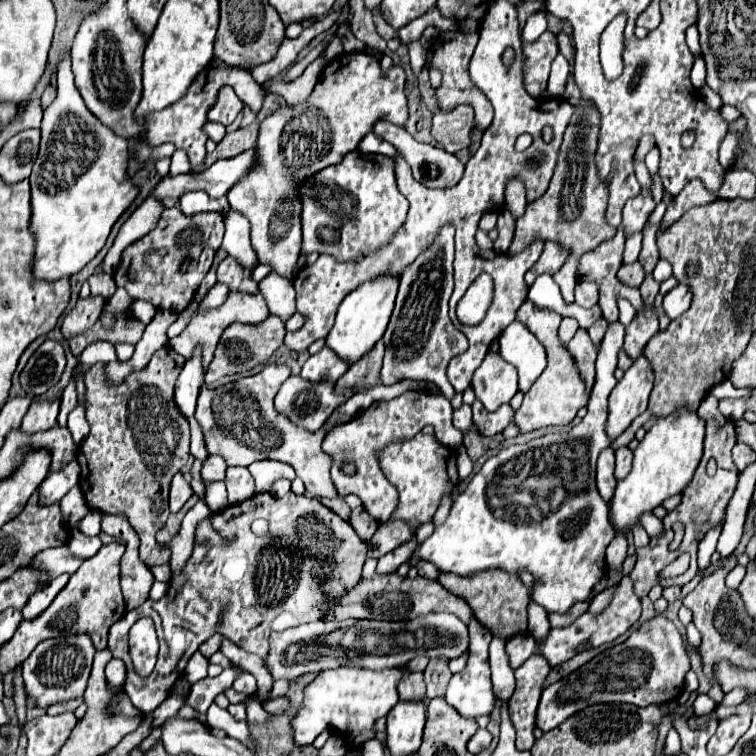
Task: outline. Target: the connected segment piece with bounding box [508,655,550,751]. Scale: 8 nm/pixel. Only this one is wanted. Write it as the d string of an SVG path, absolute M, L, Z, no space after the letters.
M532 655L522 667L514 671L516 675L516 691L508 703L510 719L516 730L516 747L520 751L526 751L534 745L534 721L536 721L536 709L540 701L540 681L546 679L550 673L548 663L544 659Z

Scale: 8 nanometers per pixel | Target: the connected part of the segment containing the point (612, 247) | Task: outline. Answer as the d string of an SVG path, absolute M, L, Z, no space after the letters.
M620 225L620 227L618 227L618 233L614 235L614 239L600 243L596 249L592 249L592 251L588 251L588 253L584 253L584 255L580 257L580 261L578 261L578 271L576 271L576 279L580 277L582 281L594 281L594 283L598 285L598 291L600 291L598 305L600 305L600 309L602 309L602 317L604 317L608 323L612 323L612 321L618 319L616 297L621 297L630 301L636 311L642 310L643 307L639 288L627 288L614 277L622 265L624 239L626 239L624 227Z

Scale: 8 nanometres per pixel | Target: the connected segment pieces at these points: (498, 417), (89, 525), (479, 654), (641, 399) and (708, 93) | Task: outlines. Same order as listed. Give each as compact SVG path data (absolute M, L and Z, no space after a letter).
M474 401L472 411L474 411L472 421L474 421L476 431L480 435L486 435L486 437L502 433L506 429L506 425L514 421L514 411L510 405L504 405L498 411L488 413L488 411L484 411L484 407L480 407L480 401Z
M98 513L98 515L86 515L84 519L82 519L82 533L84 535L98 535L100 531L102 531L102 527L100 527L100 519L102 519L102 515Z
M470 619L470 655L464 671L452 675L450 685L446 689L446 701L450 707L454 707L462 717L478 717L478 715L490 715L496 699L492 695L492 681L490 681L490 665L488 665L488 643L490 643L490 631L482 627L476 619Z
M640 355L610 393L610 411L606 423L606 433L610 439L616 439L640 413L646 411L652 385L652 365L644 355Z
M705 85L701 91L700 96L703 98L705 103L713 110L719 110L723 106L723 102L718 93L712 91L708 85Z

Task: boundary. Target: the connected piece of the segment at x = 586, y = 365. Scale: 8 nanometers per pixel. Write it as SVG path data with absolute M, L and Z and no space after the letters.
M578 329L576 335L572 337L572 341L568 343L568 349L570 349L570 353L574 355L576 365L580 367L580 375L582 375L582 379L586 381L586 387L588 387L588 391L590 391L592 385L594 385L596 349L594 349L594 343L590 341L590 337L588 337L588 331L586 331L586 329Z

